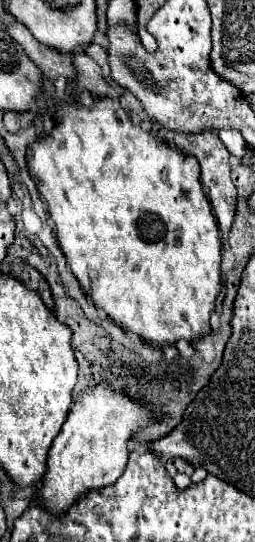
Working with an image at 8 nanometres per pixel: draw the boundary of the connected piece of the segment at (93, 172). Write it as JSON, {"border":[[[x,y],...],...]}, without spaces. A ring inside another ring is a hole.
{"border":[[[112,98],[94,100],[94,106],[90,110],[86,110],[78,100],[74,100],[74,104],[62,104],[62,108],[56,116],[56,128],[48,134],[48,138],[40,138],[38,142],[32,144],[28,158],[40,160],[38,162],[40,168],[36,166],[36,184],[38,184],[38,190],[42,194],[44,202],[48,204],[50,218],[56,224],[58,244],[60,244],[60,248],[70,264],[70,270],[74,272],[82,290],[94,302],[96,308],[104,310],[108,314],[108,318],[114,320],[124,330],[138,334],[146,344],[152,344],[158,348],[176,346],[178,340],[186,340],[192,344],[198,338],[210,334],[210,330],[212,330],[210,328],[210,314],[214,312],[214,302],[222,290],[222,282],[220,282],[222,244],[220,244],[220,230],[218,230],[216,218],[212,214],[210,202],[204,196],[204,190],[200,186],[200,166],[196,166],[194,158],[180,154],[180,150],[176,150],[174,146],[170,146],[166,142],[158,142],[154,136],[150,136],[142,128],[134,126],[128,112],[120,106],[118,100],[112,100]],[[178,238],[180,238],[180,246],[174,244]]]}

